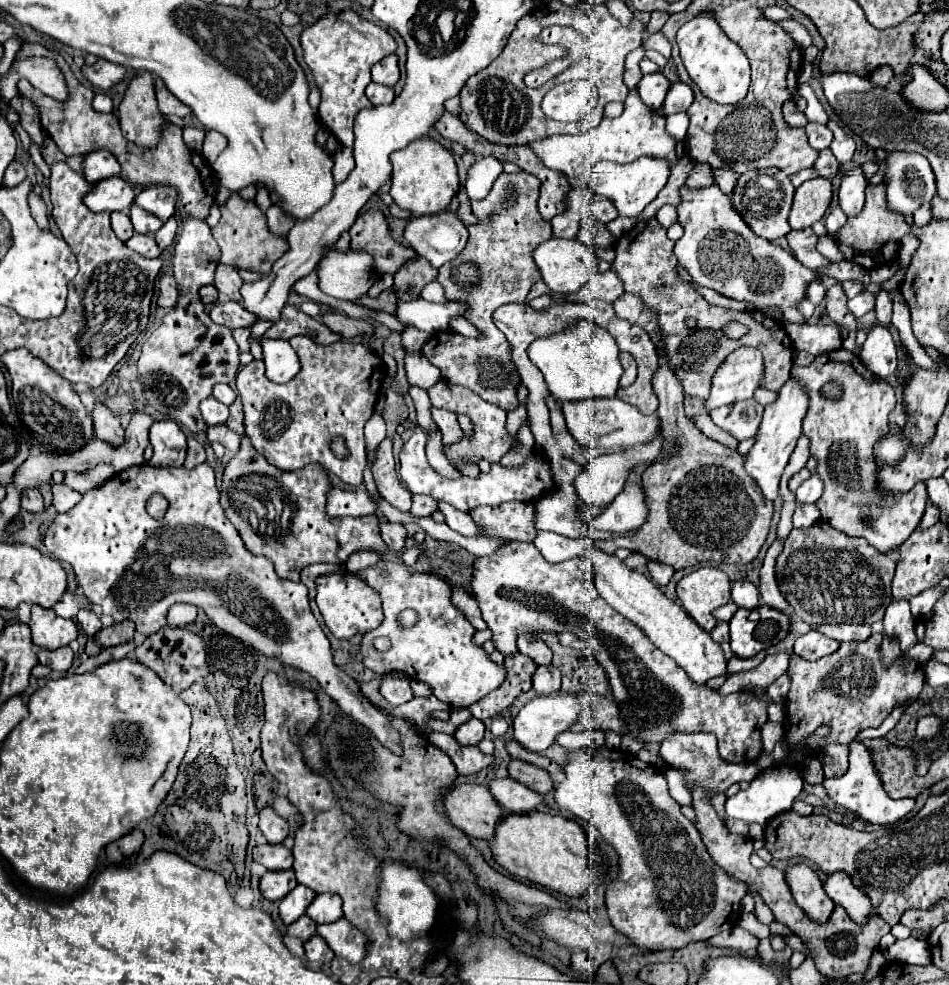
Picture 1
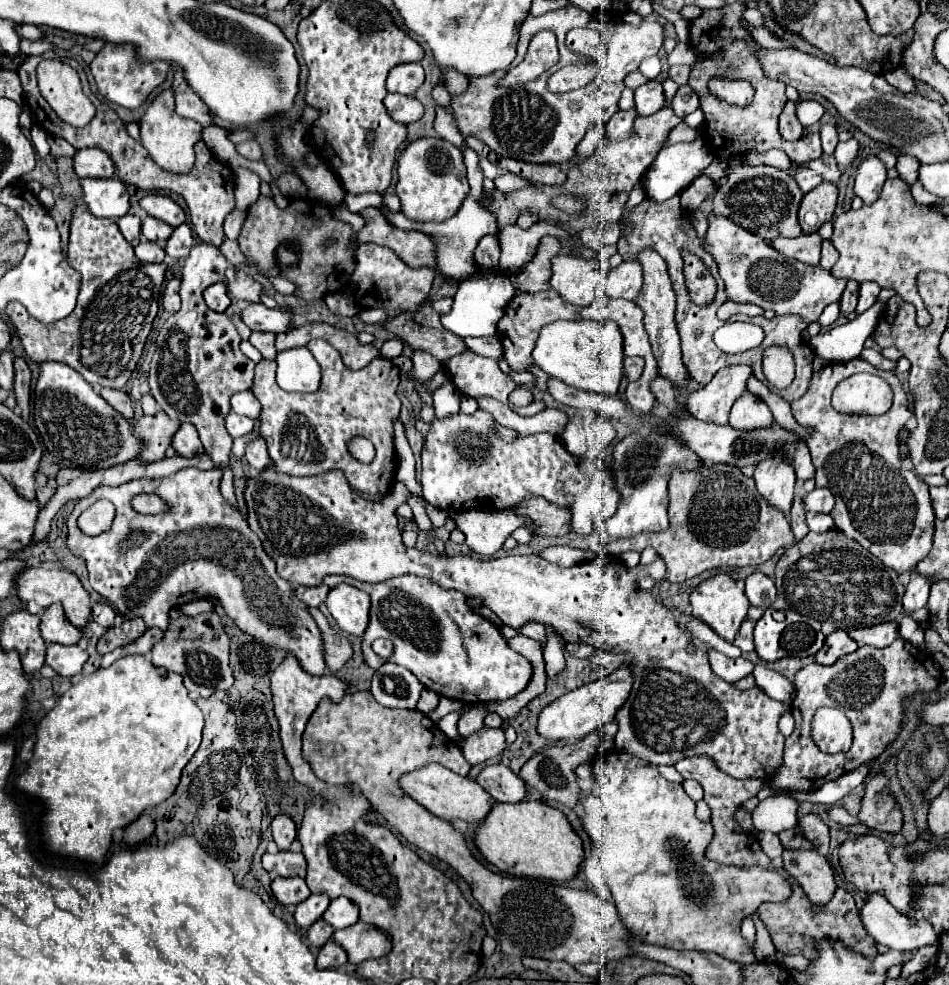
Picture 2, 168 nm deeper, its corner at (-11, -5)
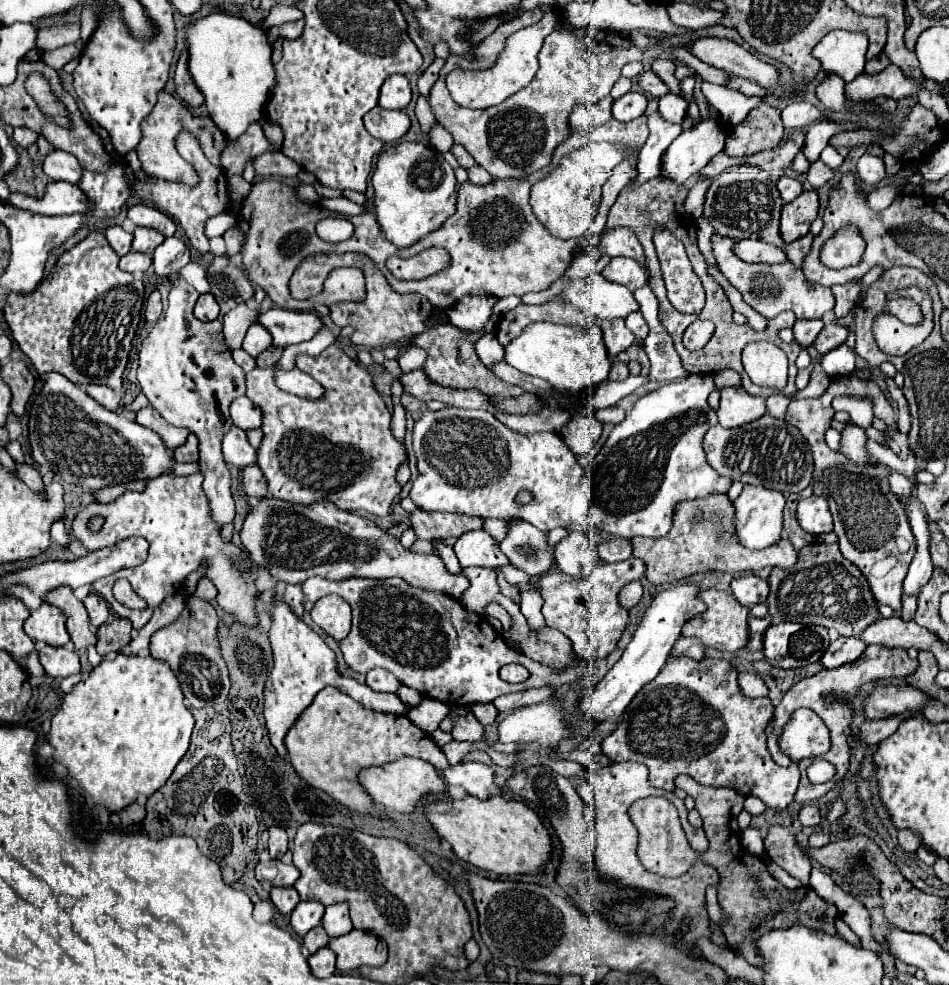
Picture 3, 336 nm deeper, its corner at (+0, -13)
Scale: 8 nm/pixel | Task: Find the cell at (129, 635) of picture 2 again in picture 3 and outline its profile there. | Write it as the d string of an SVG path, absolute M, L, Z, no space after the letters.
M114 619L112 623L102 625L96 633L98 653L106 655L110 651L120 651L120 647L130 643L130 631L132 631L132 623L128 619Z

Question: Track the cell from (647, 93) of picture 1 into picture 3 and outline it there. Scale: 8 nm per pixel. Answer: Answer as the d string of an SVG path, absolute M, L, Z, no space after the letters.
M626 93L624 97L616 99L614 105L612 105L612 115L614 119L618 121L632 121L640 115L644 115L646 111L646 105L648 105L648 99L642 95L642 93Z

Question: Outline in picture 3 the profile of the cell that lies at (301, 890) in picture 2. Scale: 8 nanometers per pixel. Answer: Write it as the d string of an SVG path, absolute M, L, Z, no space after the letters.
M272 887L270 889L270 899L282 915L290 915L300 901L294 887Z

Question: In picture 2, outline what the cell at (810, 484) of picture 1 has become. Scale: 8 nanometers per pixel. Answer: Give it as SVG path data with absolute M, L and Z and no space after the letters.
M813 489L805 497L805 509L817 511L817 513L829 513L835 507L835 497L829 489Z

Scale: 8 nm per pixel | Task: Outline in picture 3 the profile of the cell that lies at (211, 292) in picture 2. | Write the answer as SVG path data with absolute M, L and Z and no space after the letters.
M202 293L196 301L194 315L200 321L214 321L214 319L218 319L218 313L220 313L220 307L218 307L214 295L212 293Z

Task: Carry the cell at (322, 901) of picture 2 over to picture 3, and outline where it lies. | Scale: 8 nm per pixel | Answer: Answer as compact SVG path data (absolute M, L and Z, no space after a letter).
M300 901L298 907L290 915L290 925L296 935L306 935L312 927L320 925L324 915L324 905L318 901Z

